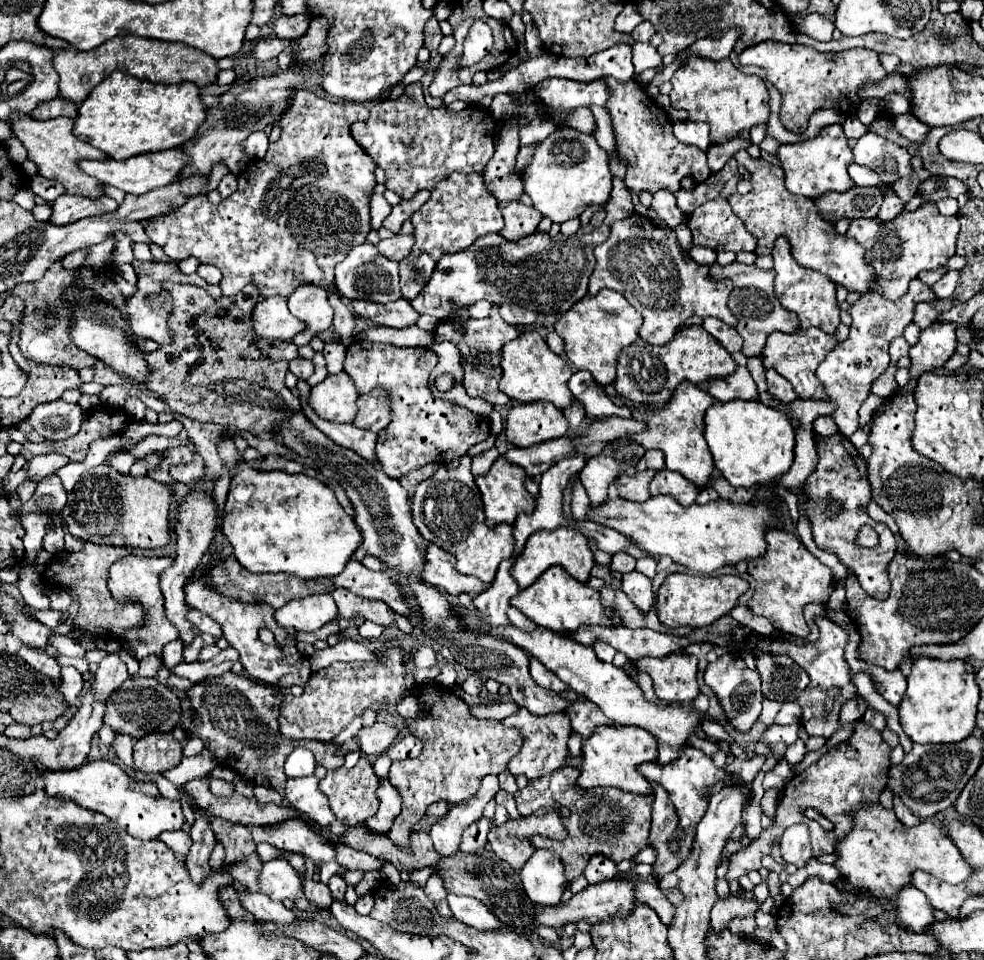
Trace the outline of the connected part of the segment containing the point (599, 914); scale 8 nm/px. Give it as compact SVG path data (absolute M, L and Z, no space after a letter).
M611 879L605 883L597 883L597 885L589 885L587 889L583 889L581 893L573 895L569 899L569 903L559 903L559 905L535 905L537 911L533 911L533 923L535 925L545 925L545 927L553 927L553 929L561 929L565 923L577 923L577 921L587 921L587 923L597 923L603 919L609 919L611 915L629 915L629 911L633 909L635 903L635 895L631 889L631 883L623 881L623 879Z

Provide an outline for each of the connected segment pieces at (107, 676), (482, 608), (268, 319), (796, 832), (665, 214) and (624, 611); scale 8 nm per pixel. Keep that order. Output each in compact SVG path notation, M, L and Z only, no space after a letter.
M107 655L101 659L99 669L95 673L95 679L91 681L91 691L93 697L99 701L105 701L121 683L129 677L125 663L117 655Z
M513 559L503 561L495 581L489 589L485 589L481 595L475 597L475 607L481 613L481 623L489 627L507 627L511 625L507 619L507 607L509 599L519 593L519 587L515 579L509 575L509 569L513 565Z
M285 297L259 299L253 309L253 329L267 339L291 341L297 333L305 331L305 323L293 317L287 309Z
M793 825L785 829L781 841L781 855L787 863L795 867L803 867L807 859L811 859L811 847L809 847L809 827L807 825Z
M661 189L653 195L651 207L637 207L635 211L639 215L649 215L649 211L655 211L663 221L667 221L669 227L683 223L683 213L675 205L675 195L671 191L665 191L665 189Z
M613 581L611 585L615 589L615 615L619 615L621 625L629 627L629 629L637 629L637 627L649 627L653 631L659 633L671 633L671 635L689 635L693 629L691 627L677 627L677 629L669 629L669 627L661 627L657 621L657 611L651 609L649 613L639 613L639 609L629 603L629 599L625 597L625 593L621 591L621 581Z

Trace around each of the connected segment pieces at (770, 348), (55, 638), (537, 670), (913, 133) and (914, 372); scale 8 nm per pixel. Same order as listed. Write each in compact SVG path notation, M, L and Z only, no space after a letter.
M811 327L807 331L795 331L795 333L773 331L767 337L767 345L763 349L763 355L765 355L763 365L765 365L765 369L773 367L787 381L791 381L791 385L795 387L795 391L801 399L825 399L825 391L821 387L819 379L815 377L815 369L835 345L837 345L835 335L827 335L827 333L819 331L817 327Z
M51 633L49 637L49 643L61 653L61 655L67 655L67 657L83 657L85 649L81 649L79 645L75 645L75 641L67 635L57 635L57 633Z
M529 657L529 673L531 673L533 681L537 681L545 689L551 689L555 693L567 689L567 685L553 671L549 671L541 661L537 661L535 657Z
M897 115L893 117L893 123L895 123L895 129L907 137L909 141L923 141L923 137L927 135L929 127L925 123L919 123L919 119L915 115Z
M933 323L927 329L921 331L921 339L915 347L911 347L911 377L913 381L907 387L899 387L899 393L911 393L915 389L915 383L919 375L923 375L929 369L943 367L943 363L955 353L957 349L957 323Z

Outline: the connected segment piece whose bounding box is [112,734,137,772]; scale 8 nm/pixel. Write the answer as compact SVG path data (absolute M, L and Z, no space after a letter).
M117 734L112 747L114 748L117 757L121 759L123 763L137 772L137 769L135 769L133 763L134 743L135 739L131 738L130 736Z

